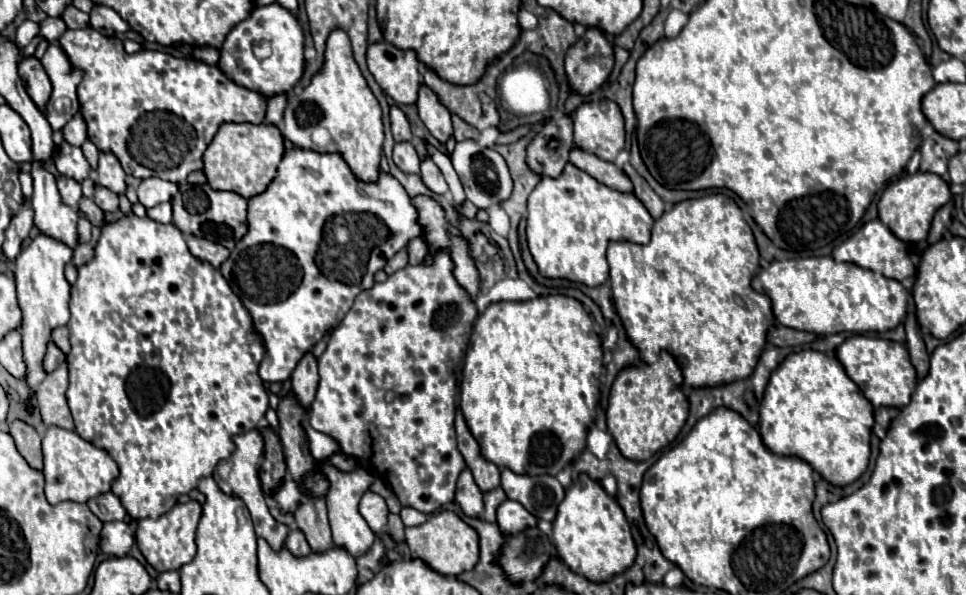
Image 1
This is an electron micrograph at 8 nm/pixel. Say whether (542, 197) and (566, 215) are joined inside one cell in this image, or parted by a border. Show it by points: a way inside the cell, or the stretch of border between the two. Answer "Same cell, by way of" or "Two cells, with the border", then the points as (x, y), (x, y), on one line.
Same cell, by way of (554, 205)

